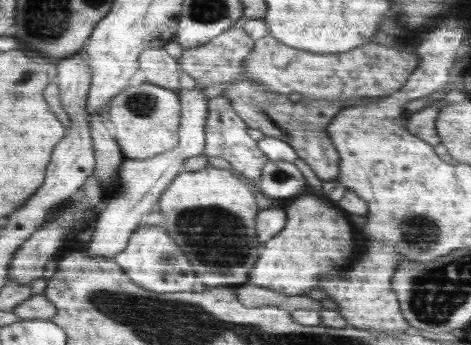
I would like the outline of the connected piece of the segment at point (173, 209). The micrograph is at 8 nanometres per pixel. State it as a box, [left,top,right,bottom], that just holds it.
[157,166,262,287]

